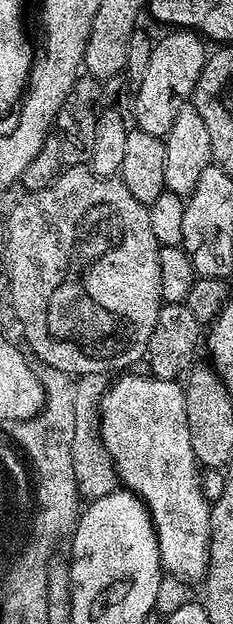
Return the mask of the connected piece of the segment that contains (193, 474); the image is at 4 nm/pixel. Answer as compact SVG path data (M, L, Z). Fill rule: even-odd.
M124 373L119 377L113 378L107 386L107 391L101 394L99 399L101 440L104 442L108 458L111 459L113 466L116 468L119 482L123 484L127 490L133 491L133 493L139 495L140 500L148 507L148 516L152 518L152 524L156 530L161 568L163 568L169 576L176 576L176 578L181 580L203 580L208 574L208 546L210 545L210 517L212 516L212 509L210 500L204 496L204 490L200 488L202 471L194 457L194 445L190 445L190 421L186 421L186 397L184 396L184 387L175 379L158 379L151 373L145 373L145 375L132 374L136 373Z

